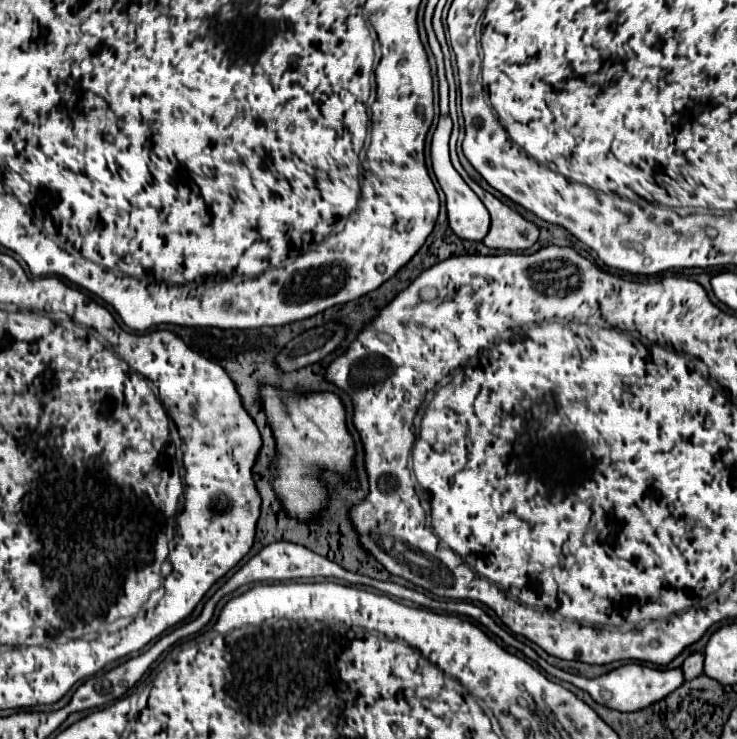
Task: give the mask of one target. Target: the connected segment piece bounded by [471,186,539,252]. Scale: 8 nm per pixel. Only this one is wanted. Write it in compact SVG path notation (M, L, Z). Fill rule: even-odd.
M471 186L473 192L479 196L479 200L485 204L485 208L491 214L491 228L489 234L483 238L483 244L495 250L529 250L537 238L539 228L525 220L521 214L511 210L507 204L497 200L493 194L485 192L481 186Z

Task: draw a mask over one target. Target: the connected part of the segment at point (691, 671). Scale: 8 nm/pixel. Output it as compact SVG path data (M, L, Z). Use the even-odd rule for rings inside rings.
M691 652L687 660L683 662L683 674L685 678L695 678L703 672L703 652Z

